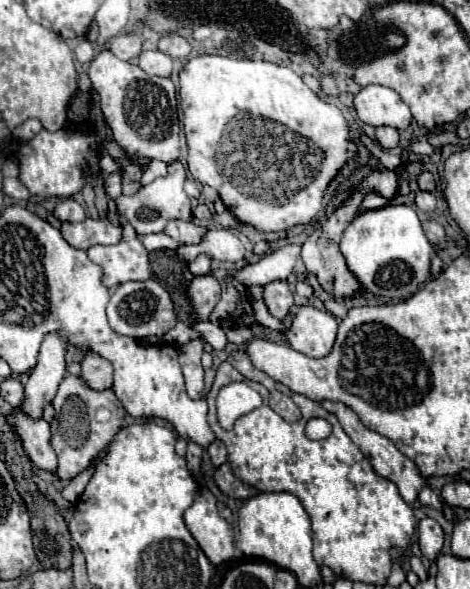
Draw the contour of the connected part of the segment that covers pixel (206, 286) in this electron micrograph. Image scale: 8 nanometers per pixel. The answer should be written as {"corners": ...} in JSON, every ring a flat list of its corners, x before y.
{"corners":[[197,276,189,284,189,298,195,306,195,318,207,320,221,296,221,284,213,276]]}

